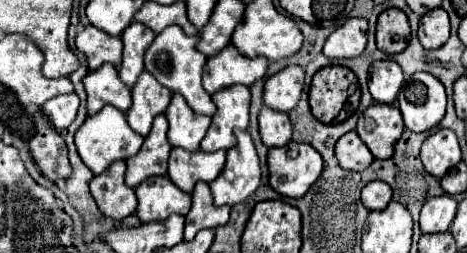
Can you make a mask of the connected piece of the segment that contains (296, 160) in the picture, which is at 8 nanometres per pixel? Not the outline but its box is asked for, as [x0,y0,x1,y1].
[268,141,322,199]

